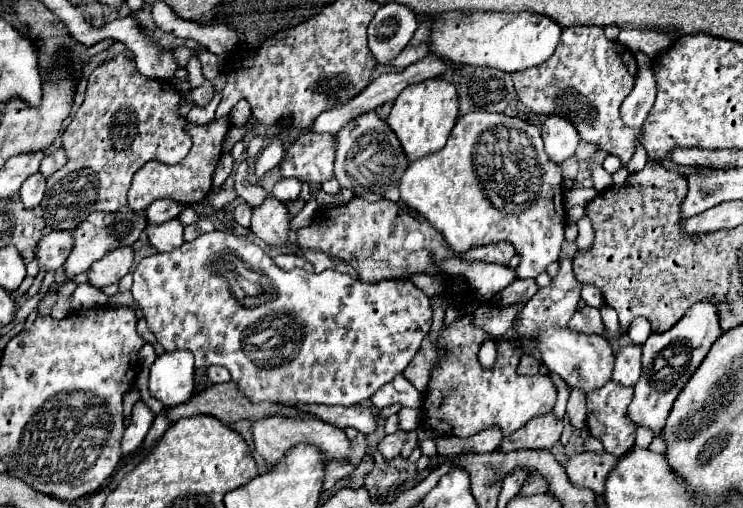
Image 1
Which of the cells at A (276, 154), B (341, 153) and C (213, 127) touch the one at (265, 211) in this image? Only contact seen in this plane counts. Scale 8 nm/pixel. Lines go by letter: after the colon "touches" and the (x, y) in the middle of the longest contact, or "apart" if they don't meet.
A: apart
B: apart
C: apart

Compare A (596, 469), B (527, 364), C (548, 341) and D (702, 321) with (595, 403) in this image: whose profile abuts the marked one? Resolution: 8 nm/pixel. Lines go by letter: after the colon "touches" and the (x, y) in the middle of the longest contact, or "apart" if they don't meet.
A: touches (611, 454)
B: apart
C: touches (599, 387)
D: touches (627, 407)

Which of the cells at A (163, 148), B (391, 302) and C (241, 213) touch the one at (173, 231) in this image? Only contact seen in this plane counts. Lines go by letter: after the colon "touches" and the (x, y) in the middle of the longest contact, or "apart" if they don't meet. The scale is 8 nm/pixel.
A: apart
B: touches (171, 249)
C: apart

